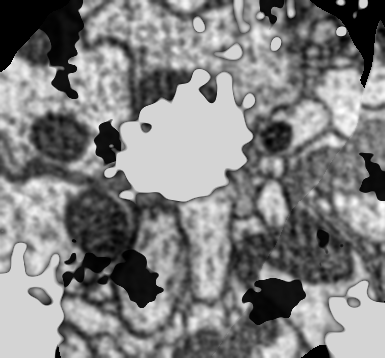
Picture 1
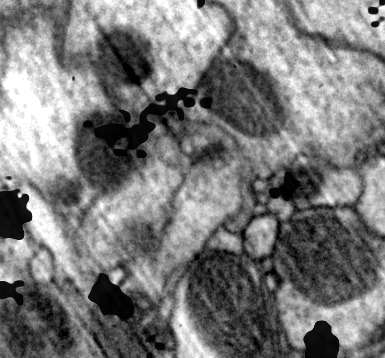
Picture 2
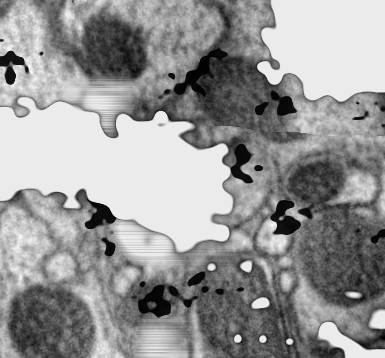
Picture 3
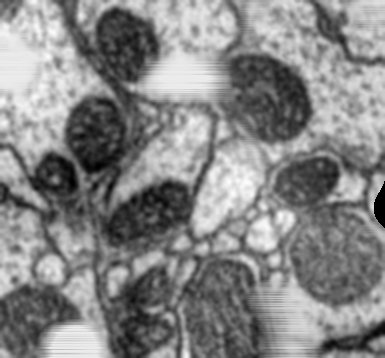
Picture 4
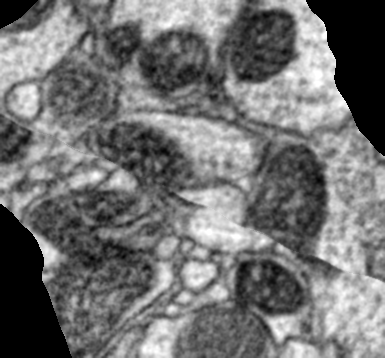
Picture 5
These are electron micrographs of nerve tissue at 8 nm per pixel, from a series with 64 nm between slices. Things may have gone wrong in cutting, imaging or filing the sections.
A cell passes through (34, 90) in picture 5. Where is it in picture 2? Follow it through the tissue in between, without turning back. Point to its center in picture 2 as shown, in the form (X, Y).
(42, 270)

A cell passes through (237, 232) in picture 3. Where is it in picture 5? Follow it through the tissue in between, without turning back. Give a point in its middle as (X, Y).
(169, 246)

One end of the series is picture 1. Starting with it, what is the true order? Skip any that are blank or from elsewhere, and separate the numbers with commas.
1, 2, 3, 4, 5

